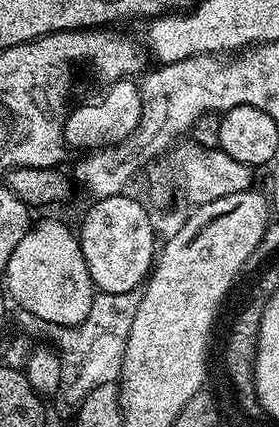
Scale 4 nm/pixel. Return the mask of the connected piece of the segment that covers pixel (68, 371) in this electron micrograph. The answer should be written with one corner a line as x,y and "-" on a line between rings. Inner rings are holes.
141,288
121,293
100,291
96,293
85,320
79,325
64,327
58,333
56,347
60,360
60,384
55,395
56,402
74,409
93,388
118,381
129,329
133,326
133,317
137,314
142,295

